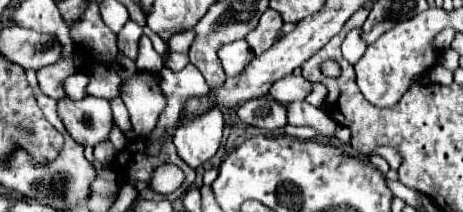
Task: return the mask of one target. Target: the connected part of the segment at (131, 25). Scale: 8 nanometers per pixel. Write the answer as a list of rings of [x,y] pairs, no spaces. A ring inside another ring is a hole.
[[[129,19],[129,21],[125,23],[125,27],[121,29],[121,35],[117,37],[117,47],[119,47],[119,51],[121,51],[123,55],[127,55],[129,59],[135,59],[135,57],[137,57],[137,41],[139,41],[141,35],[143,35],[141,25],[139,25],[137,21]]]

